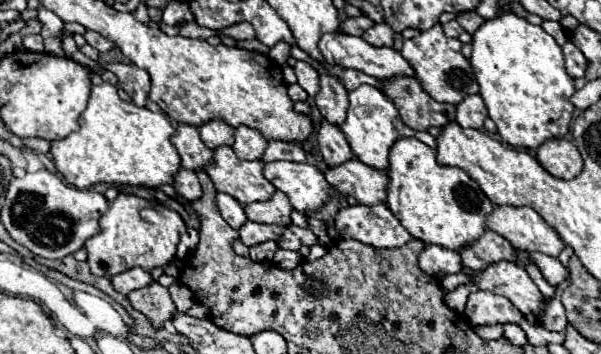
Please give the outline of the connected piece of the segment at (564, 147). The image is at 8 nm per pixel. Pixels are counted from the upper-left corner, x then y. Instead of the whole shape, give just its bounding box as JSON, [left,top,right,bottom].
[536,138,584,178]

